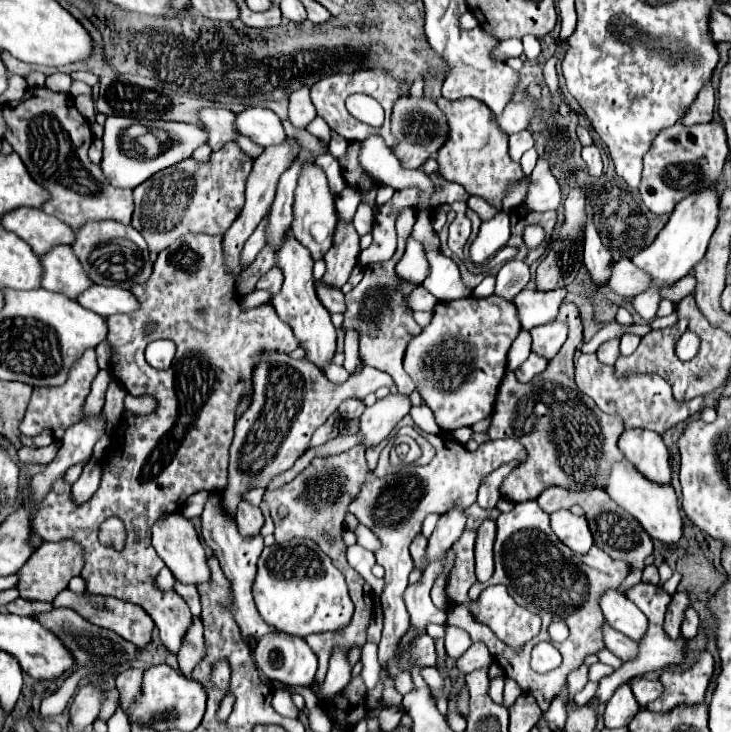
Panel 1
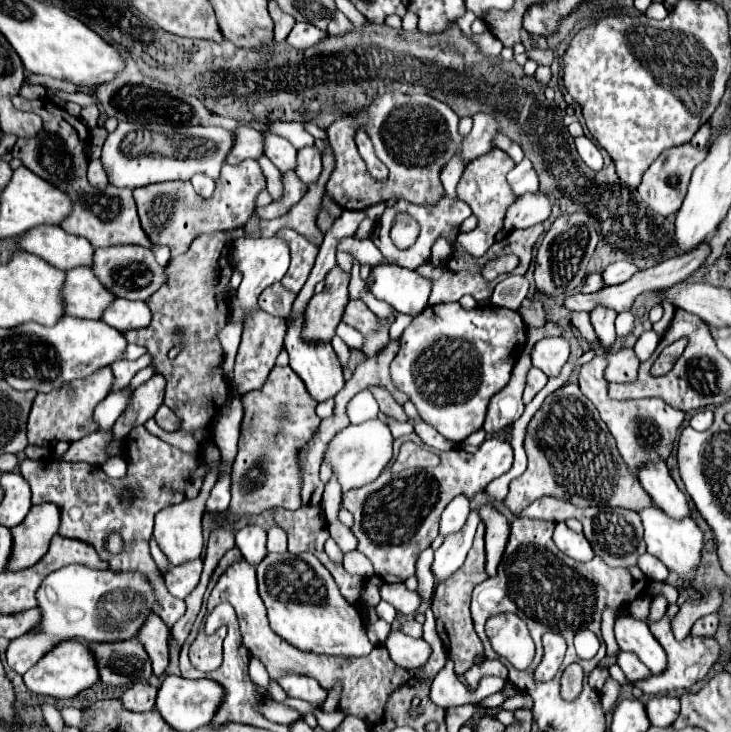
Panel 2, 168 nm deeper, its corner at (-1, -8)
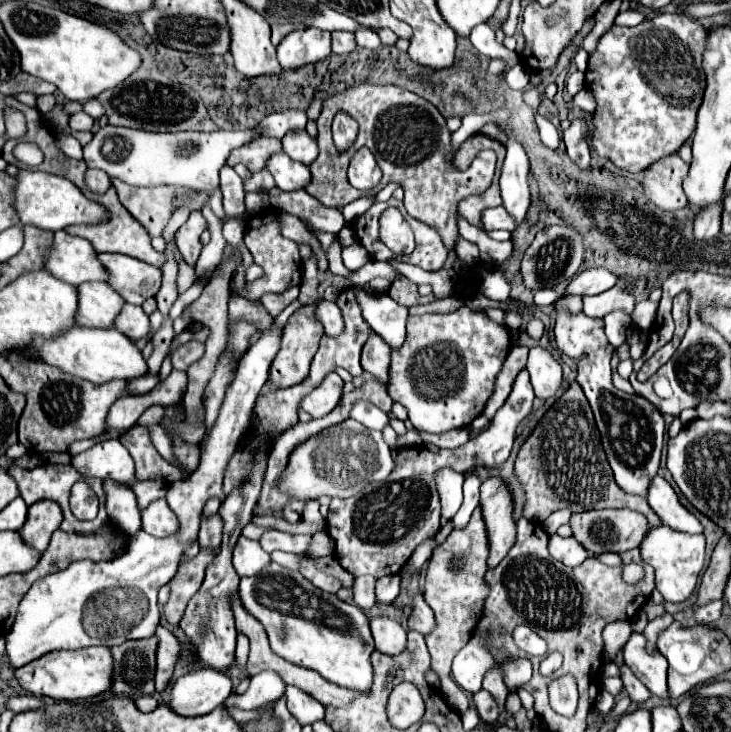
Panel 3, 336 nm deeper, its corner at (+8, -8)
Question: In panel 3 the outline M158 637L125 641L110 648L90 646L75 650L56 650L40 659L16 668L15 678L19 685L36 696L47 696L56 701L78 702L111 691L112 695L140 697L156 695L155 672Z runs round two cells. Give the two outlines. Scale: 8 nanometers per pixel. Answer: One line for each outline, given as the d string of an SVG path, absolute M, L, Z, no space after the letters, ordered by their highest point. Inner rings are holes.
M156 636L125 641L111 648L114 659L112 695L133 700L156 695L157 648Z
M90 646L75 650L56 650L40 659L16 668L15 678L19 685L36 696L47 696L56 701L78 702L102 695L112 690L114 659L110 647Z

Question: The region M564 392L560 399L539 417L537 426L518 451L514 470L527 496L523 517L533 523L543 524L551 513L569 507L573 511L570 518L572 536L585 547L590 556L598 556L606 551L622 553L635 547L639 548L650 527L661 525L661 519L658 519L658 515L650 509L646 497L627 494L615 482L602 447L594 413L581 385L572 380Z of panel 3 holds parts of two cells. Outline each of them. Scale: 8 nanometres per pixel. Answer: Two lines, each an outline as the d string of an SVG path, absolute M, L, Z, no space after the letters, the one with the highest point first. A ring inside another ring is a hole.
M572 380L570 386L564 392L560 396L560 399L557 399L556 403L539 417L537 426L526 441L524 441L525 443L522 444L520 451L518 451L519 454L514 464L514 470L527 496L527 502L522 512L523 517L533 523L543 524L543 521L551 513L564 507L569 507L573 511L573 514L605 508L627 508L642 513L650 523L650 527L661 525L661 519L658 519L658 515L653 512L653 509L650 509L646 497L627 494L615 482L611 466L602 447L601 436L596 427L594 413L581 385Z
M627 508L583 511L572 515L570 525L573 538L585 547L590 556L598 556L606 551L622 553L635 547L639 548L650 529L650 523L642 513Z

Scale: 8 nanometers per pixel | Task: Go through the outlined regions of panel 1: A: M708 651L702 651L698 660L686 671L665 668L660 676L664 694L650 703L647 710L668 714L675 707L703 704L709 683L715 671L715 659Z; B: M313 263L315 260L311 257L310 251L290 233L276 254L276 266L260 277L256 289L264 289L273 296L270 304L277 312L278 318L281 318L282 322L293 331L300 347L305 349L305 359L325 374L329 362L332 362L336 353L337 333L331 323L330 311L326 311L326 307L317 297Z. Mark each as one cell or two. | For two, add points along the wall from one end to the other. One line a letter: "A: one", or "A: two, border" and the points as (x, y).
A: one
B: two, border (275, 266), (280, 270), (283, 281), (281, 287), (273, 296)

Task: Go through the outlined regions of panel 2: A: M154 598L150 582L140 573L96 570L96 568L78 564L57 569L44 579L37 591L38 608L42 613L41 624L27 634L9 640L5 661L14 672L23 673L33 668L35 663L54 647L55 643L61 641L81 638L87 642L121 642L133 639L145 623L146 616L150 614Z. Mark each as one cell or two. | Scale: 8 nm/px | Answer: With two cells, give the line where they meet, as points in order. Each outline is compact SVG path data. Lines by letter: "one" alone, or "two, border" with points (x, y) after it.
A: one

